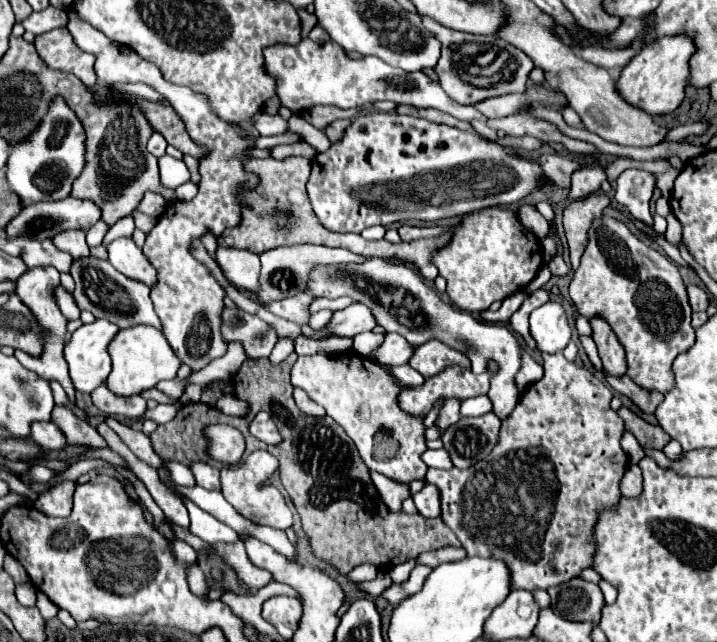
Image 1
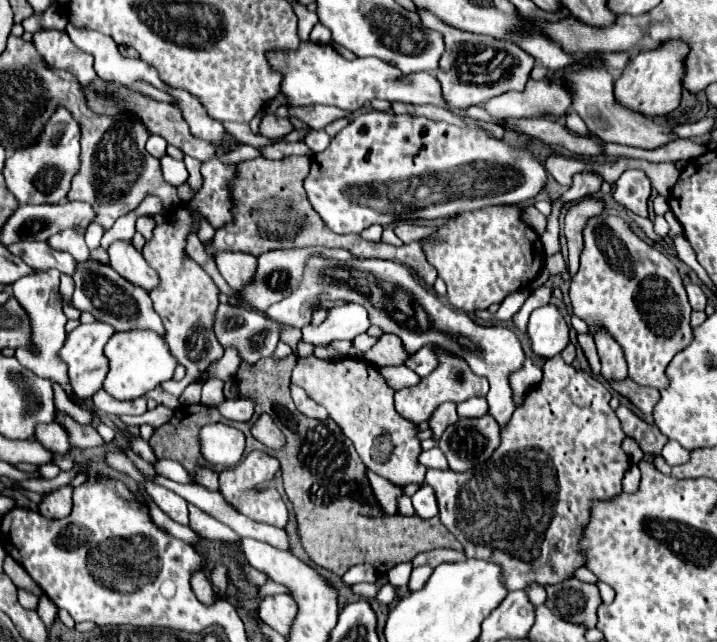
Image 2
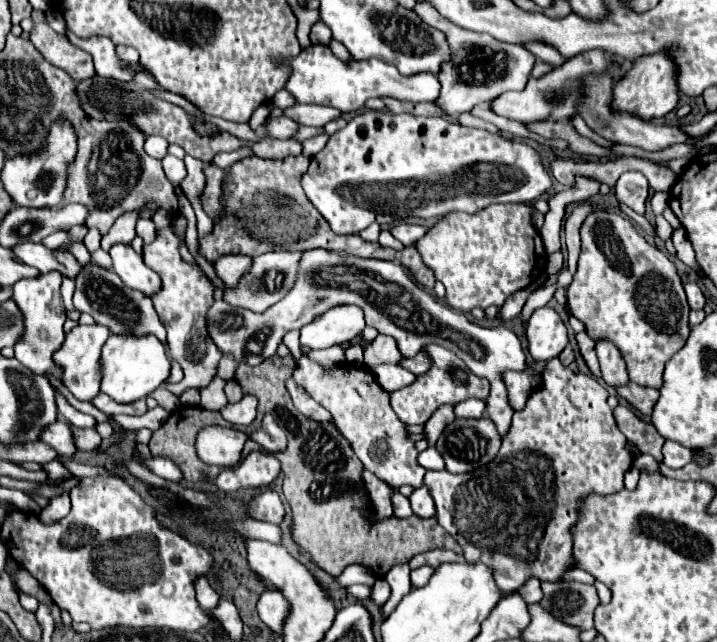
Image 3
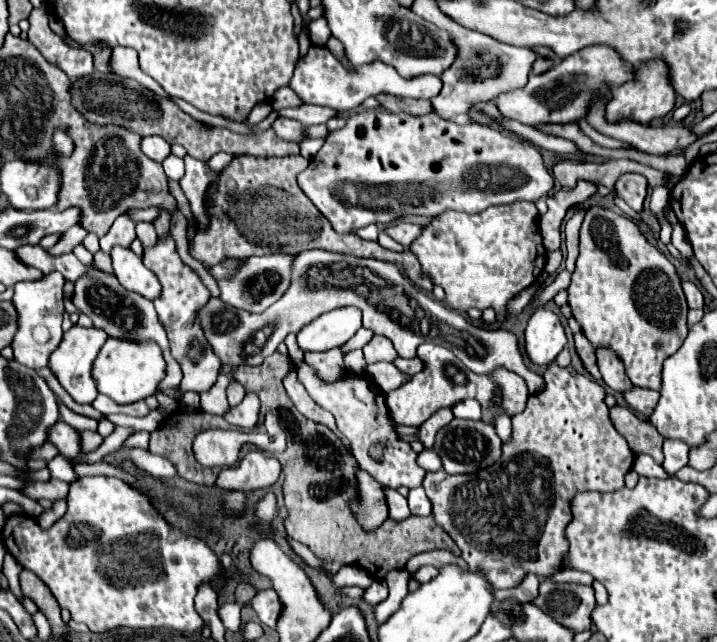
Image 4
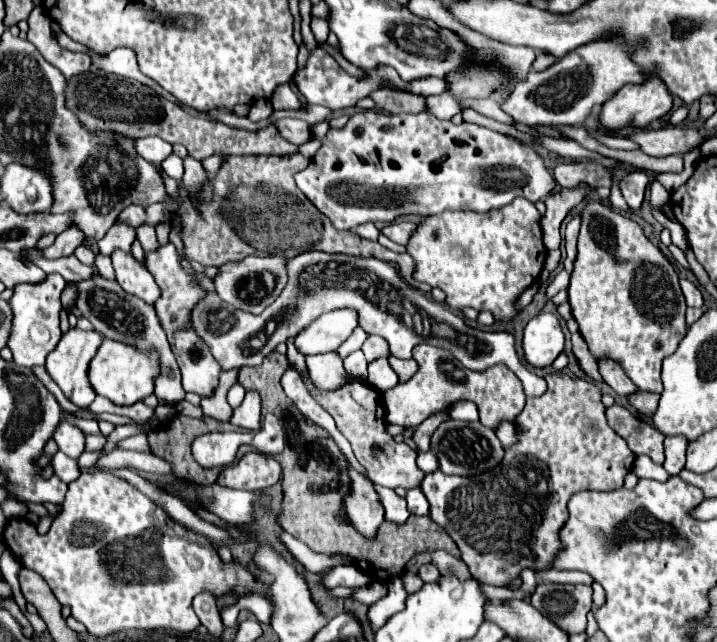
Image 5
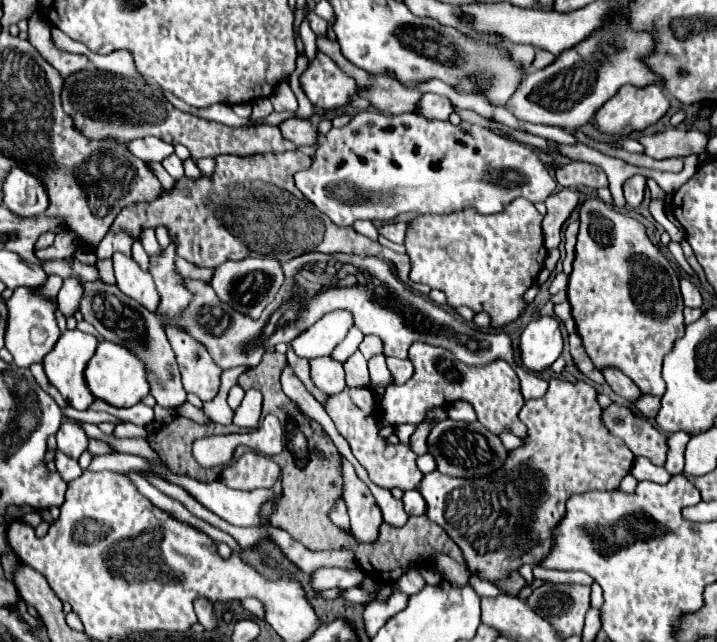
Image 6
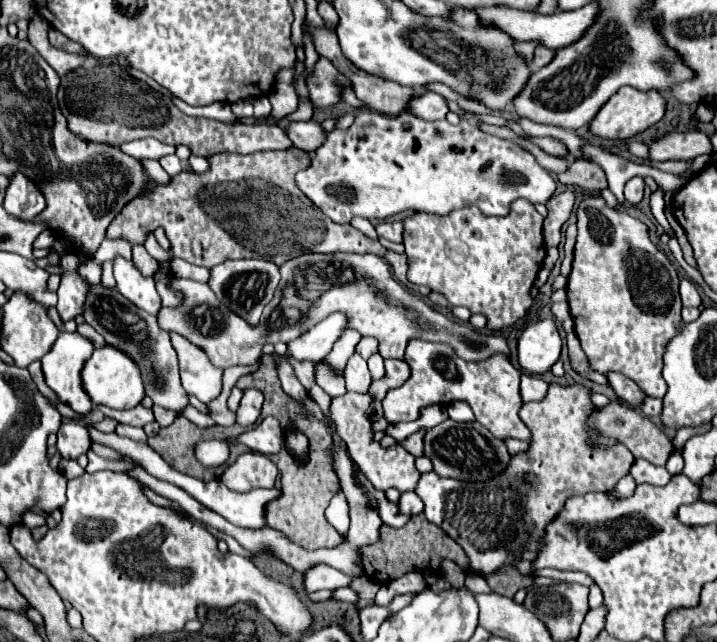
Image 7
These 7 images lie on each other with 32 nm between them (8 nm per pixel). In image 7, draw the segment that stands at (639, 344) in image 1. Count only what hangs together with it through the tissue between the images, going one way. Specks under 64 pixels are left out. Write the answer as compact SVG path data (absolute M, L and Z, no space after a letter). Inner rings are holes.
M602 196L584 198L576 208L576 250L574 264L568 276L568 304L574 320L576 336L586 352L588 364L600 374L620 372L632 378L648 396L662 398L666 394L666 382L662 378L662 352L664 344L680 332L682 302L678 294L678 274L672 262L660 252L648 236L646 224L628 216L622 210L610 208Z

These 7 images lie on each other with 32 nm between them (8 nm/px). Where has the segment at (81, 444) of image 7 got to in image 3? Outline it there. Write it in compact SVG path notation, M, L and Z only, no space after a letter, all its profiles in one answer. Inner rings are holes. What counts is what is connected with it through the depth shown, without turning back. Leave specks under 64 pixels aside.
M58 418L56 424L44 430L44 442L50 444L58 452L58 456L64 456L64 458L74 456L74 452L78 450L74 442L74 432L68 426L68 422L64 422L62 418Z

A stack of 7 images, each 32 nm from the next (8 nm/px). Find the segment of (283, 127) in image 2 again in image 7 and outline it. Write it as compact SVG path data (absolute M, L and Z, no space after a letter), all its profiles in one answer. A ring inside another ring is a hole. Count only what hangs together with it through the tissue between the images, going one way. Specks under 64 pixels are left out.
M314 120L294 122L288 130L288 138L292 140L292 144L296 148L314 152L316 148L320 148L320 144L324 144L324 140L328 138L328 132L322 128L322 124L314 122Z

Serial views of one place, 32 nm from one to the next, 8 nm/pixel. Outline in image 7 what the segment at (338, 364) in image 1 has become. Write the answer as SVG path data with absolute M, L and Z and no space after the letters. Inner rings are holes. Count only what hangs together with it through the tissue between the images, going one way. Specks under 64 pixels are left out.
M346 392L342 398L334 398L330 410L332 410L332 418L338 426L338 434L348 444L350 456L354 458L354 462L360 466L360 470L364 472L364 476L370 480L370 484L376 490L388 490L388 488L396 488L398 492L414 490L416 480L420 478L420 472L414 468L414 456L410 456L400 446L390 446L384 450L384 448L380 448L378 442L372 440L370 420L364 420L364 408L368 408L370 402L372 402L372 398L368 394Z

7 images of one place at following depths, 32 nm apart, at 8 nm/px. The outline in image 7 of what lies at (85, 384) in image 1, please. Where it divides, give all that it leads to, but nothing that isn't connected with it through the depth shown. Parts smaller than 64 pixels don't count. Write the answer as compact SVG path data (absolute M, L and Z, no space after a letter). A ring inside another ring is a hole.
M60 332L58 340L50 348L50 352L42 358L42 372L44 372L48 388L56 392L60 402L68 404L80 416L84 416L92 410L92 402L88 400L88 396L84 396L84 392L80 388L80 368L92 356L92 352L94 352L94 346L86 338L82 338L78 332L74 332L74 334Z

